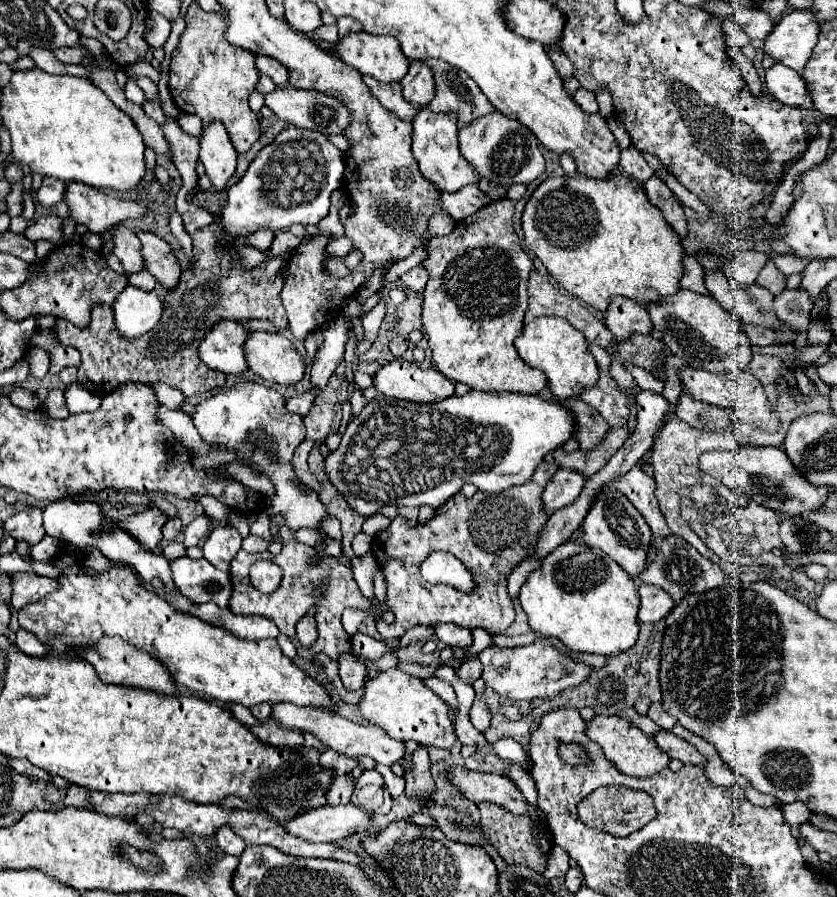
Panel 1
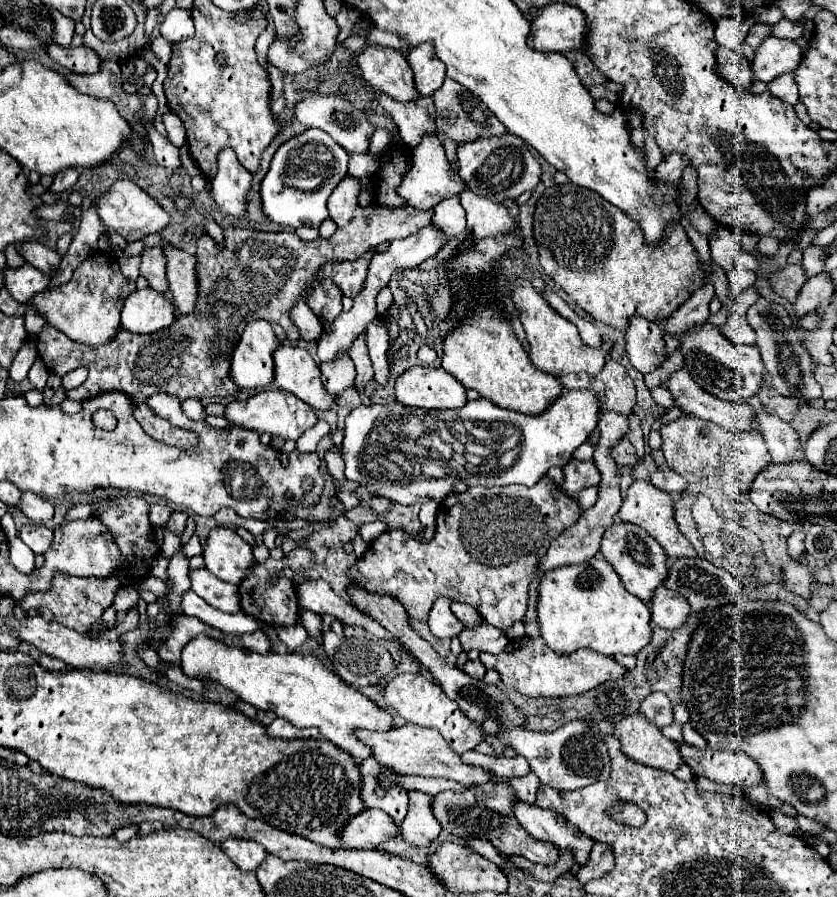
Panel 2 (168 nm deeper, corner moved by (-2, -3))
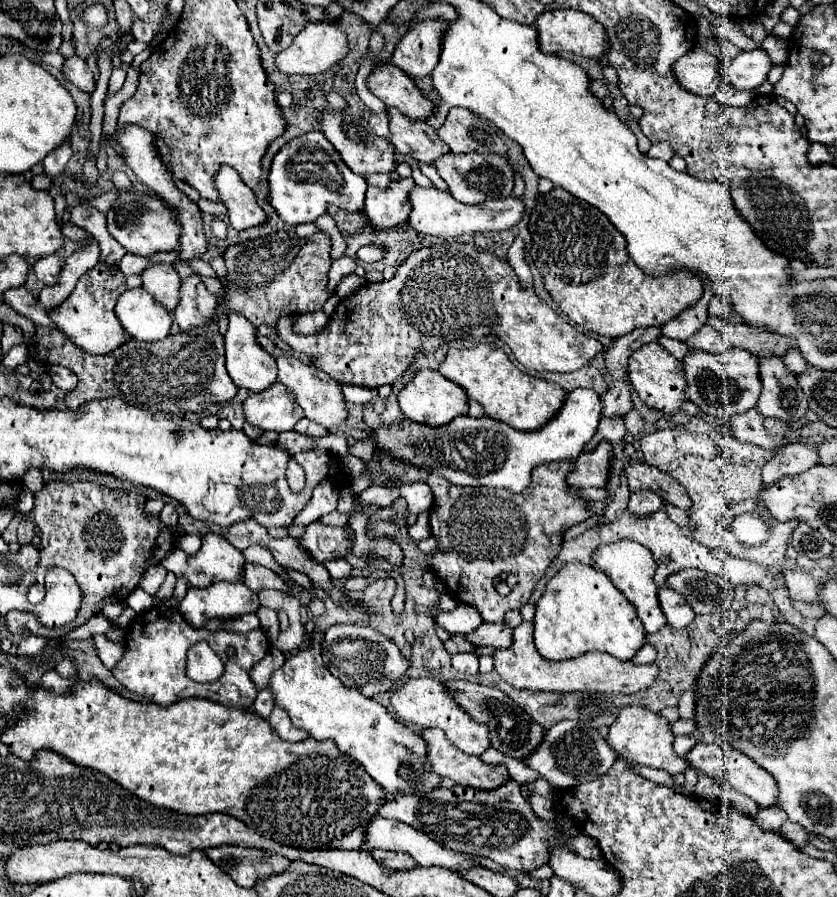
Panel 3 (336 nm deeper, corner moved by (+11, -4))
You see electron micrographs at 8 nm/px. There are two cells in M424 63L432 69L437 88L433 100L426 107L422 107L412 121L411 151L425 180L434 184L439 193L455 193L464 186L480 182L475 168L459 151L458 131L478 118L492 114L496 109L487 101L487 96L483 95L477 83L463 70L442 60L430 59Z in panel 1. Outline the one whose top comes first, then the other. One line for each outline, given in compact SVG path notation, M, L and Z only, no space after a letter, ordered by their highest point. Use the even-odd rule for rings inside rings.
M430 59L424 61L427 67L430 67L434 73L434 82L437 88L434 91L434 97L426 107L434 114L452 114L456 115L458 131L465 128L466 125L483 116L488 116L496 109L487 101L487 96L483 95L477 83L471 79L467 73L442 60Z
M422 107L412 121L412 125L411 151L415 156L419 172L425 180L434 184L439 193L455 193L464 186L480 182L475 168L463 158L461 151L459 151L456 115L434 114L429 108Z

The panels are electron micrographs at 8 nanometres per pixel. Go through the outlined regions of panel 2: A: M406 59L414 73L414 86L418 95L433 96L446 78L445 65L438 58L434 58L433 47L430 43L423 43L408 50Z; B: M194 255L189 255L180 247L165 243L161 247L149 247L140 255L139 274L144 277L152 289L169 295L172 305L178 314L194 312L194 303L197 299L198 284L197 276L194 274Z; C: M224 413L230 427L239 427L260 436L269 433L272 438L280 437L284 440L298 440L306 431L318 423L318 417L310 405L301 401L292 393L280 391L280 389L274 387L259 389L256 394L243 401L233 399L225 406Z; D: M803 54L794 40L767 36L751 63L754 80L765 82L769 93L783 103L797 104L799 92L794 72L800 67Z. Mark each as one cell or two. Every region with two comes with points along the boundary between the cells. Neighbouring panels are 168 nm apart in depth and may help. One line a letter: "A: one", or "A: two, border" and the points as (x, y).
A: one
B: two, border (160, 247), (165, 262), (167, 293)
C: one
D: two, border (793, 72), (783, 72), (766, 83)

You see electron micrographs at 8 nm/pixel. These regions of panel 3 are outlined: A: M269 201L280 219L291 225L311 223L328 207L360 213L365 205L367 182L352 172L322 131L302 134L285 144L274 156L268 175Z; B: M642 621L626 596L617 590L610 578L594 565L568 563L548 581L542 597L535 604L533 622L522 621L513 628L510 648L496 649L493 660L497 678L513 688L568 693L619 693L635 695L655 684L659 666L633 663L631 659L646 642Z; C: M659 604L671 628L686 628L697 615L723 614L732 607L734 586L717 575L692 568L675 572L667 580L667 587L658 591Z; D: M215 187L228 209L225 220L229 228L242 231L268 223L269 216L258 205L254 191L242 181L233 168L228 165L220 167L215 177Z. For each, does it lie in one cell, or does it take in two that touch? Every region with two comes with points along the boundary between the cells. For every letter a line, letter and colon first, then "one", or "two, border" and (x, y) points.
A: one
B: two, border (533, 622), (533, 643), (545, 659), (557, 661), (598, 650), (630, 661)
C: two, border (667, 587), (669, 586), (677, 591), (697, 614)
D: one

